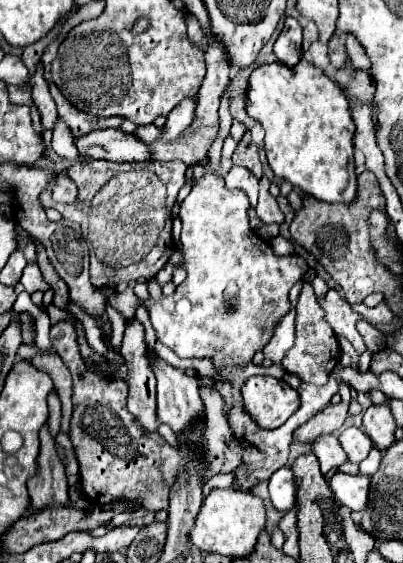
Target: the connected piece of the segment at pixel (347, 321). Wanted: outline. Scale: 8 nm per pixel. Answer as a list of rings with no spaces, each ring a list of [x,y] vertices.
[[[336,288],[328,290],[326,298],[320,300],[320,306],[324,308],[326,320],[332,326],[332,330],[336,332],[336,336],[346,338],[354,346],[354,350],[358,354],[362,354],[366,350],[366,344],[364,344],[364,338],[360,336],[360,332],[356,330],[356,324],[364,318],[338,294]]]

